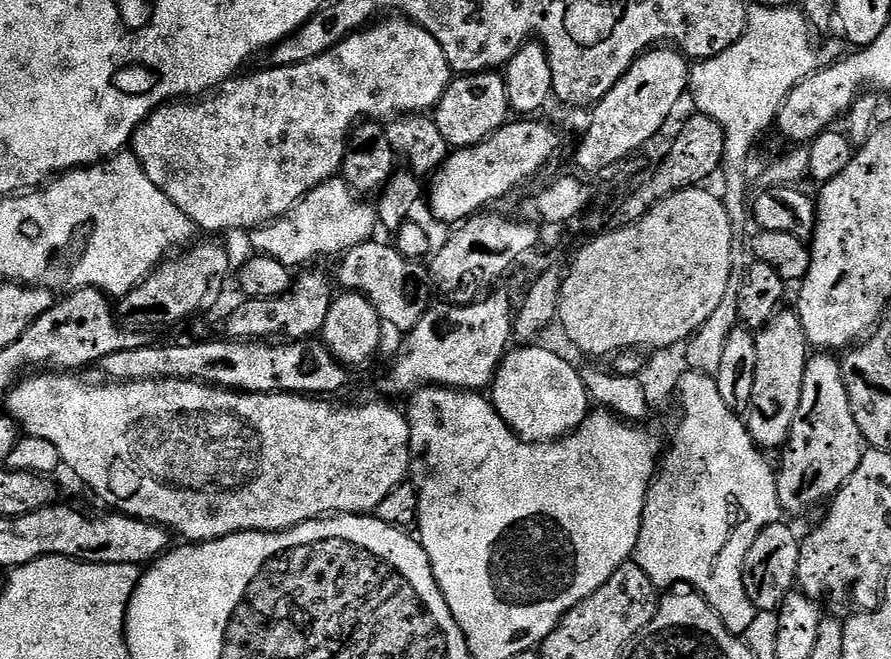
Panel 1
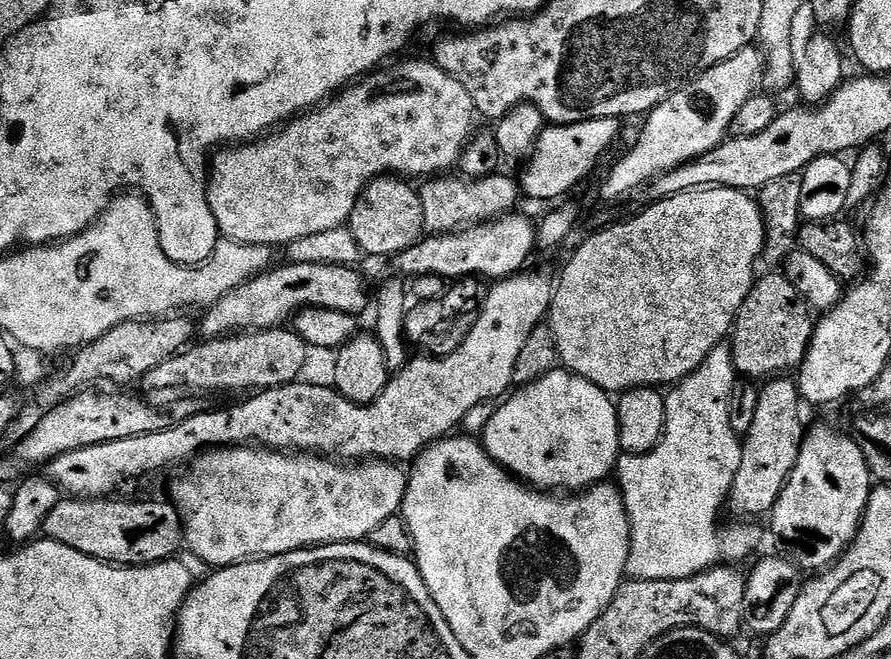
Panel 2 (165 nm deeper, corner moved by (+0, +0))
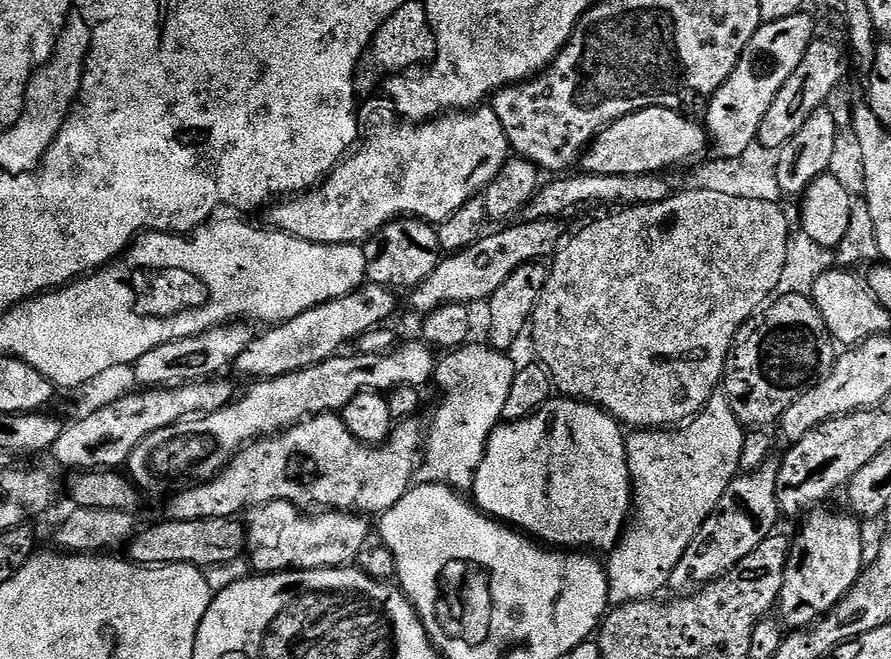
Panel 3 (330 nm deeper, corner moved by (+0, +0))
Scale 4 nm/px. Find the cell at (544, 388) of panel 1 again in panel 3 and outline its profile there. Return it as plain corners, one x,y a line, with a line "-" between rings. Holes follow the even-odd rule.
548,400
526,418
496,426
470,496
481,512
545,546
611,553
634,508
625,429
609,412
586,400

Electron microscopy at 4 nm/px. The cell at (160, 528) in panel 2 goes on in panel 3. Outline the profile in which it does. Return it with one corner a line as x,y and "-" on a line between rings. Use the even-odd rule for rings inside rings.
164,518
161,524
141,527
131,540
127,541
127,559
141,566
159,566
161,564
192,564
198,569
220,568
223,564
232,564
246,552
246,528
239,519
206,518
205,520
173,520

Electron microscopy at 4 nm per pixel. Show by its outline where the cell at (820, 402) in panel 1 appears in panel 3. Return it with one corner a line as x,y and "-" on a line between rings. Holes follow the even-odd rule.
817,506
808,512
800,533
790,540
778,601
778,619
788,630
807,630
821,620
856,585
866,567
861,521
847,511
827,512
825,508

